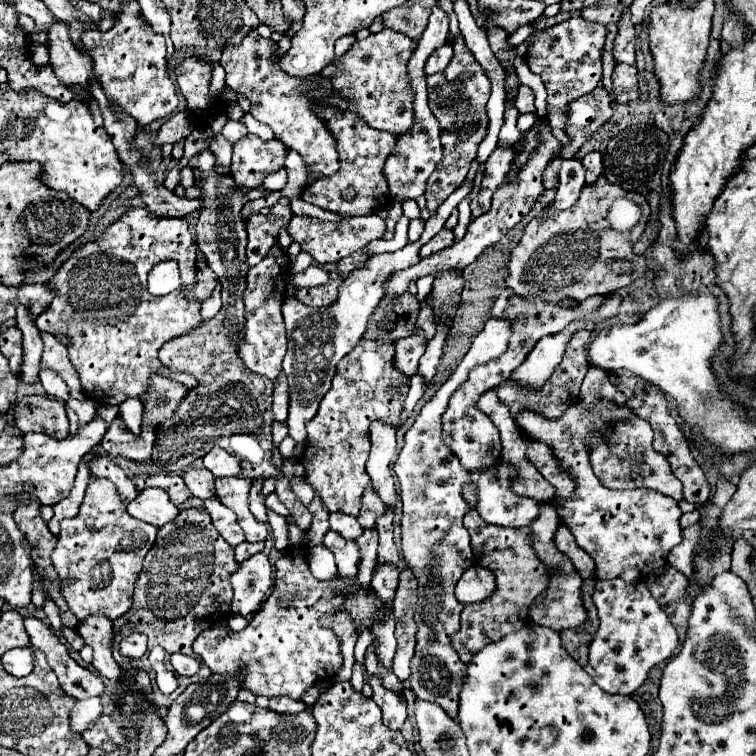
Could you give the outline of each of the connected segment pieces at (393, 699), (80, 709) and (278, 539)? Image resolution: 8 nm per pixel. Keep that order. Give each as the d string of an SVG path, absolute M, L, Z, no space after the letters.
M376 677L376 681L370 681L372 689L374 689L374 701L378 703L378 707L382 709L382 717L384 717L384 725L390 729L400 729L402 723L406 721L406 701L400 699L394 691L382 687L382 679Z
M84 699L78 701L70 711L70 725L76 735L82 735L84 731L92 729L92 725L98 721L98 717L104 713L100 699Z
M268 509L268 525L272 529L276 549L284 551L288 547L288 525L286 525L286 519L282 515L278 515L278 513L274 513L272 509Z

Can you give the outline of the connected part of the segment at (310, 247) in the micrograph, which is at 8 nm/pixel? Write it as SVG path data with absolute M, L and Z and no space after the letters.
M372 213L370 217L346 217L340 219L338 223L320 221L312 217L292 217L288 225L288 233L292 235L292 239L298 241L302 245L302 251L308 251L318 263L336 263L342 257L348 257L354 251L362 249L370 241L382 239L384 231L386 231L386 221L376 213Z

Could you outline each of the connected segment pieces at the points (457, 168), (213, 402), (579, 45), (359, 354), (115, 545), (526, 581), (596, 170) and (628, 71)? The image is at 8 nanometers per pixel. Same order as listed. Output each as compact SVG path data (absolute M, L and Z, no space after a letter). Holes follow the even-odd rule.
M458 35L452 45L454 45L454 57L446 67L446 71L426 77L428 103L430 103L430 111L440 123L440 141L444 153L442 159L438 161L436 171L430 175L424 193L430 215L434 215L436 209L448 199L448 195L464 183L470 163L476 159L478 145L488 131L486 103L490 97L490 79L486 77L480 63L474 59L470 49L466 47L462 35Z
M202 171L198 175L202 189L202 207L196 225L196 243L204 253L206 263L218 275L222 285L222 309L210 321L206 321L194 333L176 337L160 349L160 363L172 371L190 373L196 377L198 385L182 399L180 407L170 419L164 419L156 427L156 441L152 463L164 471L182 471L194 459L204 457L212 447L222 447L228 453L240 457L244 465L244 477L248 479L276 479L276 495L290 509L296 525L308 531L312 515L296 499L290 489L286 475L272 463L272 387L268 377L258 377L250 373L238 361L236 349L244 329L244 301L242 293L246 289L246 223L240 217L240 209L267 193L262 187L247 189L238 187L230 175L220 175L214 171Z
M572 17L550 29L534 31L526 39L526 63L532 72L540 75L548 89L548 113L566 113L570 101L590 93L602 81L602 51L606 27Z
M362 339L354 353L348 353L338 363L330 391L324 395L314 419L306 425L308 439L300 463L308 469L306 479L322 497L330 513L340 511L346 515L358 515L362 505L362 489L370 483L364 469L370 451L370 421L386 421L386 417L390 417L394 427L398 427L398 417L410 385L408 379L402 379L398 369L394 369L392 357L394 345L380 347L374 341ZM398 397L402 397L402 401L398 401Z
M96 477L86 489L78 517L64 519L60 527L62 531L50 559L68 607L80 621L94 613L102 613L110 619L124 615L132 607L134 583L146 553L156 541L158 529L128 515L116 487Z
M470 511L464 517L464 527L472 537L474 549L474 563L492 571L496 579L496 589L490 597L464 605L462 611L462 629L454 635L454 649L464 663L488 643L502 639L504 635L518 631L526 625L528 607L530 603L548 587L550 583L550 569L538 559L536 551L532 549L530 529L512 529L512 527L498 527L488 525L476 511Z
M592 151L582 159L584 167L586 167L586 185L594 185L594 181L598 179L598 175L602 173L602 153Z
M616 65L612 73L612 93L618 103L634 101L640 95L638 89L638 71L634 65Z

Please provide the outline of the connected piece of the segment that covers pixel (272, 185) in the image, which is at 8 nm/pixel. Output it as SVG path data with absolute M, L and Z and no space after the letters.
M280 169L272 175L268 175L268 179L264 181L262 187L266 191L280 191L280 189L284 189L284 185L286 185L286 169Z

